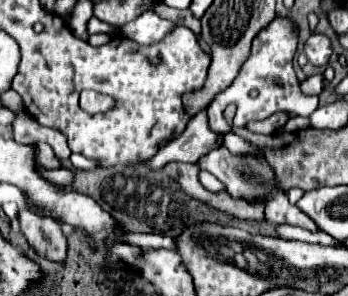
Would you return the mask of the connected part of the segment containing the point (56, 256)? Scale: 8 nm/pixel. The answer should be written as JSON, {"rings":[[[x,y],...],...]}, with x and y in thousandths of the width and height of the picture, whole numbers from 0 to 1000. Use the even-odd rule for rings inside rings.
{"rings":[[[69,699],[57,706],[57,774],[115,868],[155,889],[190,882],[190,794],[161,747],[109,733]]]}

